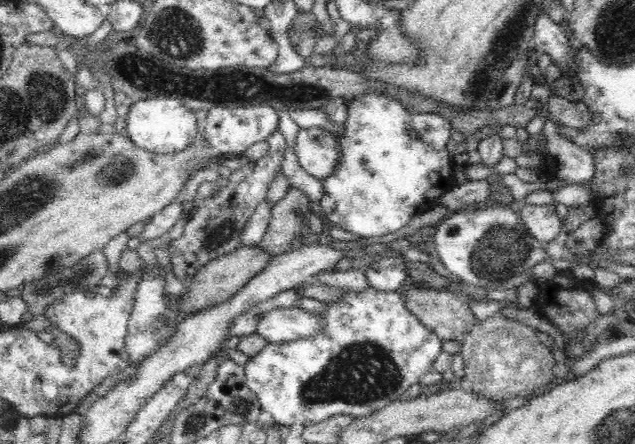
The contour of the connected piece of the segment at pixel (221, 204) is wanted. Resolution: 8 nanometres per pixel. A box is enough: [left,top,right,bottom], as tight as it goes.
[168,128,286,283]

